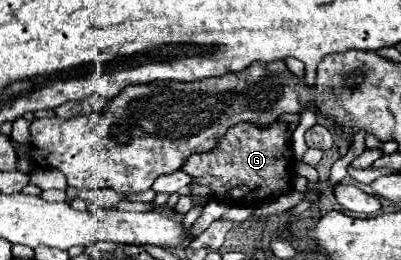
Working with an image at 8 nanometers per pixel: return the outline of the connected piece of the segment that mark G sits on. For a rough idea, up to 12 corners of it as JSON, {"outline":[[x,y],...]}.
{"outline":[[287,122],[231,126],[189,156],[197,206],[291,194]]}

